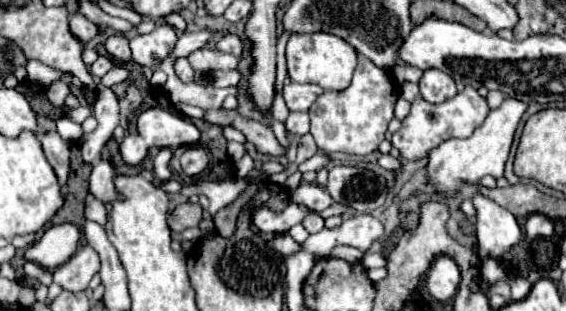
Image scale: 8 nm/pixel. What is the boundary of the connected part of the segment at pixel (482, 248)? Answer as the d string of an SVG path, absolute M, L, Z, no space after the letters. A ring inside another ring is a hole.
M484 195L472 197L476 209L476 235L478 235L478 253L488 255L488 259L498 259L504 251L516 245L524 235L518 219L492 199Z

